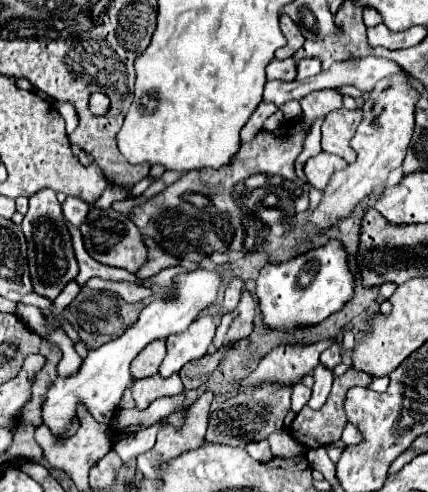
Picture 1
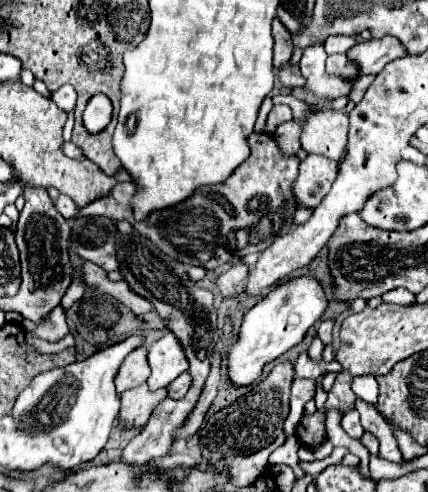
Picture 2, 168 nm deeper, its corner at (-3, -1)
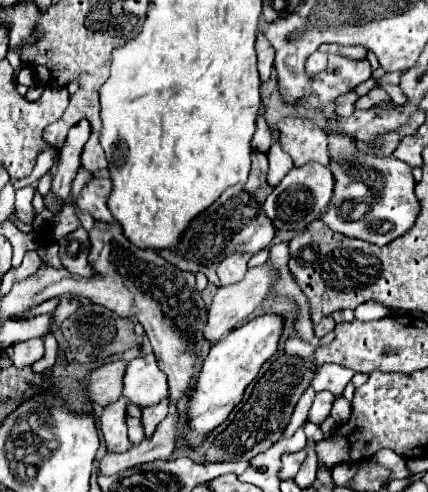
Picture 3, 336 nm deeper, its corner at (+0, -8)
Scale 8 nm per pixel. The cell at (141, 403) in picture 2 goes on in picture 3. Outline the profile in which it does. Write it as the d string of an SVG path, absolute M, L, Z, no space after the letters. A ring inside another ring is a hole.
M121 398L115 404L105 406L97 418L107 452L127 452L131 448L131 442L127 438L125 406L127 406L127 400Z

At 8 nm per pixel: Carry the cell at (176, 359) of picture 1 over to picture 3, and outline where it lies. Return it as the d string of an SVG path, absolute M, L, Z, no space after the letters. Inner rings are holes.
M153 354L135 358L127 364L123 376L123 396L141 410L167 398L165 374L157 368Z

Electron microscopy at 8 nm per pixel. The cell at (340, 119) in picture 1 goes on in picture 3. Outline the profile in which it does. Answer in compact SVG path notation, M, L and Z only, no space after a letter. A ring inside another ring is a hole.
M283 118L277 124L279 138L283 152L293 158L295 166L303 166L307 162L329 164L327 152L327 136L321 128L311 124L307 118Z

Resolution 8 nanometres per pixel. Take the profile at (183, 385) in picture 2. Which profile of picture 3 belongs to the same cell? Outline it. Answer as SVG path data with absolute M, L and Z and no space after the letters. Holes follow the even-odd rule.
M161 400L153 408L145 408L141 412L141 426L143 426L145 438L151 438L153 432L155 432L155 428L159 426L159 422L165 420L165 416L167 416L167 402L169 400Z

